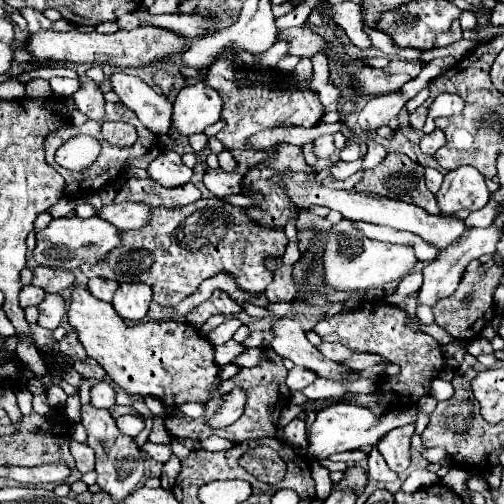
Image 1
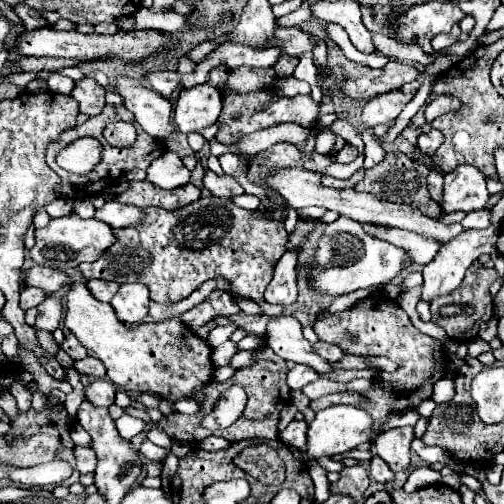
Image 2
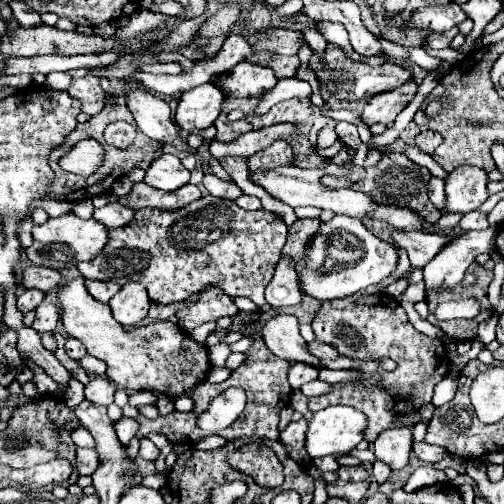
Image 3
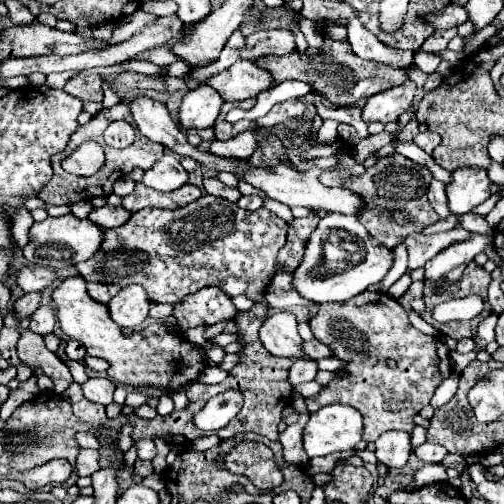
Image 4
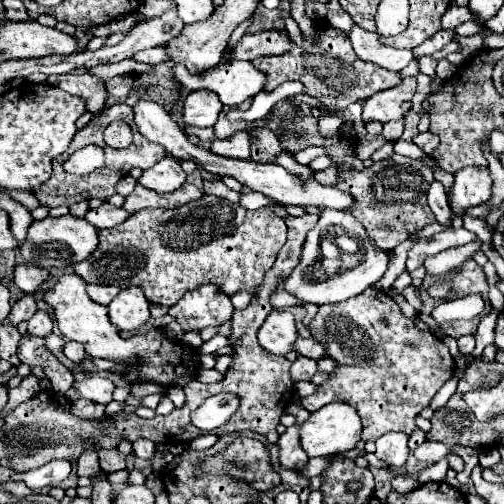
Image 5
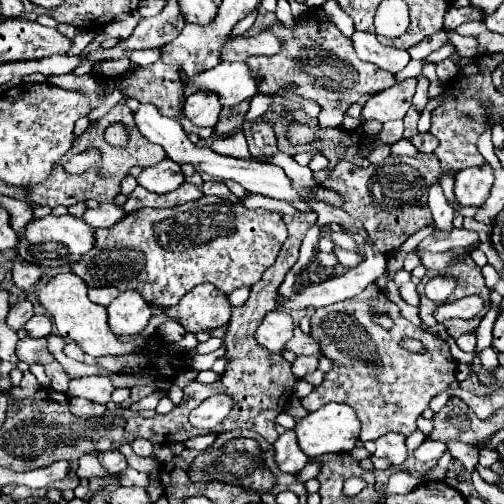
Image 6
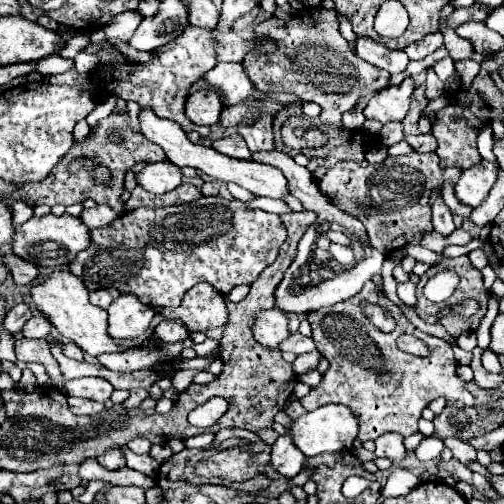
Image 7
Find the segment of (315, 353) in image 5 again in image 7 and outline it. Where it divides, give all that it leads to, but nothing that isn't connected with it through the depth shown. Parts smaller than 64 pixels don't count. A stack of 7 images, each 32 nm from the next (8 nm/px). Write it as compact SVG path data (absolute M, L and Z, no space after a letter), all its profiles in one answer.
M296 332L284 344L280 344L280 350L282 352L294 352L294 354L308 354L308 352L316 350L316 344L314 344L312 338L302 336L300 332Z

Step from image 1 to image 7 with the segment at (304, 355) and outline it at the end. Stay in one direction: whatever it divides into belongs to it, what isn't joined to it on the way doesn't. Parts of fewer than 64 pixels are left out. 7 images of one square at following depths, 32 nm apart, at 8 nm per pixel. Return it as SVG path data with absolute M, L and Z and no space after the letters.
M272 308L268 312L262 312L254 324L254 338L262 346L270 350L278 350L280 344L290 338L290 328L288 328L288 314L284 314L278 308Z

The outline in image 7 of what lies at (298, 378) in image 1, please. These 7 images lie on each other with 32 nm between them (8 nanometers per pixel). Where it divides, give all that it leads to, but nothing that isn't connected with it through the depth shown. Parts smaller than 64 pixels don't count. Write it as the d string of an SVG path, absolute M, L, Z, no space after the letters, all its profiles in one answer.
M310 352L310 354L298 356L298 358L294 360L294 364L292 364L296 376L302 376L302 374L306 374L306 372L310 372L310 370L316 370L318 360L320 360L320 354L318 354L318 352Z

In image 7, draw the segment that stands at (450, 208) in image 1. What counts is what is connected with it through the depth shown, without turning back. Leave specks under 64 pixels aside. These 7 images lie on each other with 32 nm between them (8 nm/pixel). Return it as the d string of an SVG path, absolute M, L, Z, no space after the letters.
M486 160L464 170L454 188L456 198L462 204L478 208L486 200L492 184L496 182L496 172L498 172L498 166L492 162L486 162Z

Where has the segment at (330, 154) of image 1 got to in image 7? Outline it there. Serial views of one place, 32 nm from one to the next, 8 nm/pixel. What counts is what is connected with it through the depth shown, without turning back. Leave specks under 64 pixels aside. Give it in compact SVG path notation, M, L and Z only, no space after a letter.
M324 6L304 8L288 22L278 18L260 22L256 26L256 32L272 34L276 44L280 44L280 50L276 50L274 54L252 54L244 58L246 72L254 86L264 94L290 92L302 100L316 102L318 106L322 106L322 124L338 124L342 120L342 114L348 112L360 98L366 98L368 94L380 92L390 86L390 74L386 70L360 60L352 52L348 40L338 30L336 16Z

